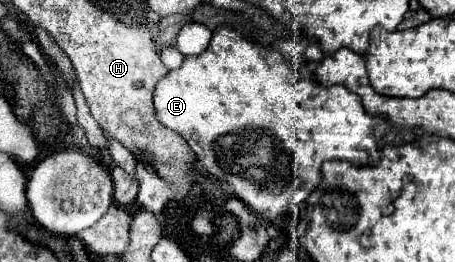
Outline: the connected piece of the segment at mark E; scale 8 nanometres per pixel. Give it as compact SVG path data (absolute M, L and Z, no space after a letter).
M220 27L218 31L214 31L214 35L210 39L210 45L208 45L208 49L204 53L192 55L192 57L184 57L184 63L178 69L170 71L158 83L158 87L154 91L154 109L156 109L156 119L166 129L176 131L178 135L182 135L188 141L190 149L196 153L198 161L206 167L206 171L210 175L218 177L220 181L228 183L232 187L232 193L248 205L248 209L250 209L250 213L254 217L262 217L264 223L274 221L288 207L292 207L296 203L302 203L312 193L312 189L316 189L316 185L320 185L320 171L322 171L322 163L324 161L328 161L328 159L346 159L352 165L360 165L360 167L364 167L364 165L378 165L378 161L380 161L380 149L378 149L374 133L372 133L372 119L366 113L366 109L360 105L360 97L356 97L356 93L348 91L344 85L332 85L332 87L318 85L312 79L310 73L294 71L292 65L290 65L290 59L286 59L278 51L268 51L266 47L254 45L248 39L244 39L238 31L230 29L230 27Z

